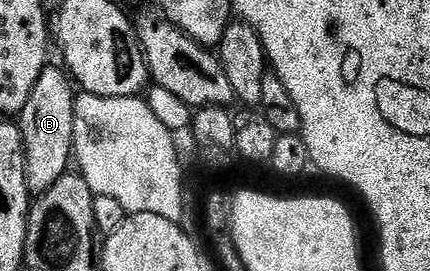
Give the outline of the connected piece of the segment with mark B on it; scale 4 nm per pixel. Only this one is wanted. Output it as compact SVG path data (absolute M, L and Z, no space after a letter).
M47 65L20 115L26 145L26 169L35 183L54 184L71 169L74 151L74 101L76 86L65 69Z

